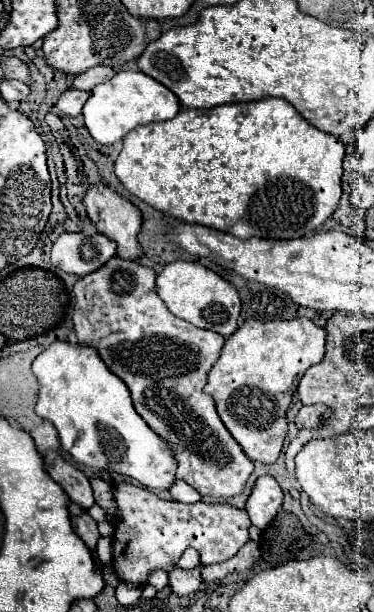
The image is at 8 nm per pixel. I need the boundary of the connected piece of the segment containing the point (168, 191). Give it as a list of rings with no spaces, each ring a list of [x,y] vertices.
[[[285,99],[219,105],[207,111],[183,109],[167,123],[151,123],[123,139],[115,175],[129,193],[161,213],[185,223],[199,223],[239,239],[295,239],[311,235],[337,209],[341,199],[345,149],[339,137],[311,127]]]

